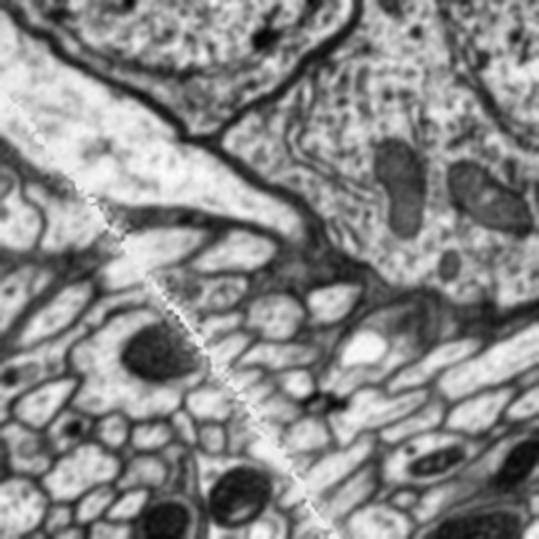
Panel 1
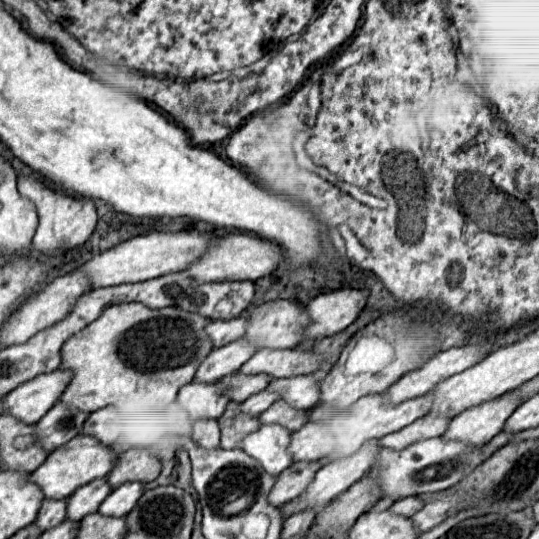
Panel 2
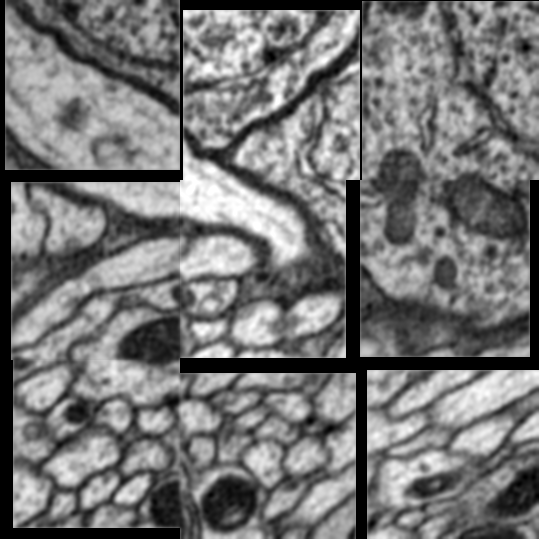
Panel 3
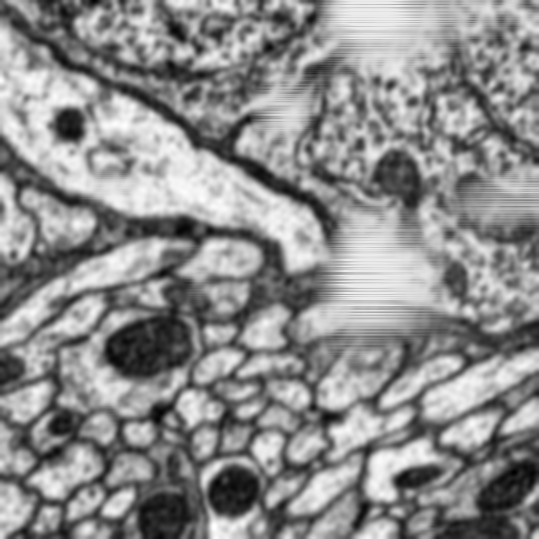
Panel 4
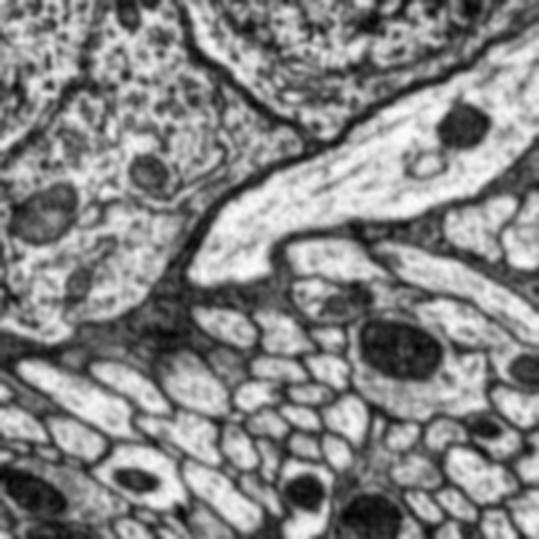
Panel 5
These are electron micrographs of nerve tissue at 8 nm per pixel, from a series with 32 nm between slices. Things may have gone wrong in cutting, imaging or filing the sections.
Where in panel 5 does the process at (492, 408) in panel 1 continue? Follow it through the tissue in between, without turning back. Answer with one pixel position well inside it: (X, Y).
(70, 437)

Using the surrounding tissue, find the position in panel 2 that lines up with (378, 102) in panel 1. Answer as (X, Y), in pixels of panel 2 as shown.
(383, 109)

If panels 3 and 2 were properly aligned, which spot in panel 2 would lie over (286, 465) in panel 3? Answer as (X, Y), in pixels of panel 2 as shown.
(290, 452)

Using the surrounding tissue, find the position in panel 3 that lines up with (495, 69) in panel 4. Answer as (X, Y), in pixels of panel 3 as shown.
(497, 70)

